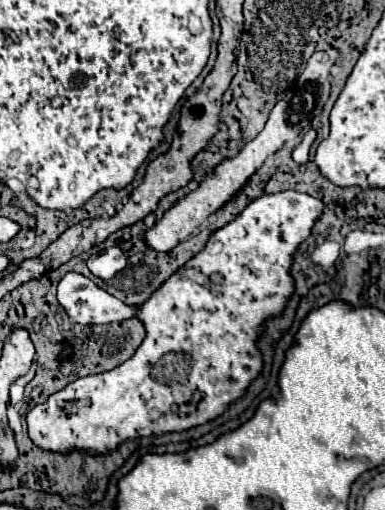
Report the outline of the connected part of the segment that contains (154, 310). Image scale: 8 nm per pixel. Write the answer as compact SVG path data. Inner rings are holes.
M296 190L264 194L252 200L232 222L216 230L206 242L206 246L186 266L182 266L168 280L164 280L162 286L154 290L152 296L140 306L124 304L122 300L110 296L106 290L98 288L92 280L86 280L86 276L78 272L68 272L58 284L58 302L74 322L102 324L102 322L138 318L146 328L146 338L138 346L134 356L128 358L124 364L116 366L110 372L78 378L76 382L68 384L64 390L52 394L44 404L34 406L26 416L28 434L32 442L52 452L68 452L72 448L80 448L96 454L96 452L114 450L126 438L186 430L222 414L230 402L242 396L242 392L226 392L226 388L234 388L230 384L238 380L250 380L250 378L254 380L262 370L262 358L260 352L256 350L256 338L260 336L260 326L268 316L280 314L286 300L290 298L294 290L292 276L288 274L292 264L292 254L296 246L308 238L314 220L322 212L322 206L324 204L318 198L312 198ZM236 352L246 352L244 356L246 370L242 368L238 370L236 358L242 358L242 354ZM166 354L184 354L190 360L188 374L184 376L182 382L180 380L160 382L152 374L154 366ZM196 392L200 392L202 398L196 404L194 412L176 412L176 408L188 404Z

